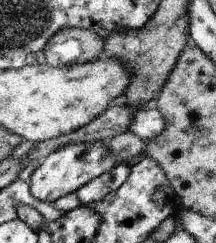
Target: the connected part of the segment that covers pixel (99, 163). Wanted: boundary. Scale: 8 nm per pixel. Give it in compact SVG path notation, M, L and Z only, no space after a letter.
M103 140L81 144L68 144L51 153L44 162L33 171L29 179L29 190L32 197L40 202L53 204L58 198L68 195L96 179L99 175L110 171L118 160L109 154Z

